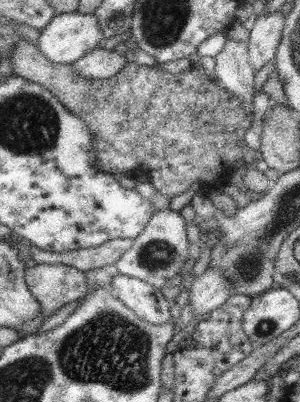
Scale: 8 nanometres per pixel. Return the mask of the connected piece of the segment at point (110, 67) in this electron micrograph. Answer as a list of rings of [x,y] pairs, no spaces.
[[[96,47],[74,63],[74,70],[86,78],[112,78],[127,65],[125,56],[118,52]]]

